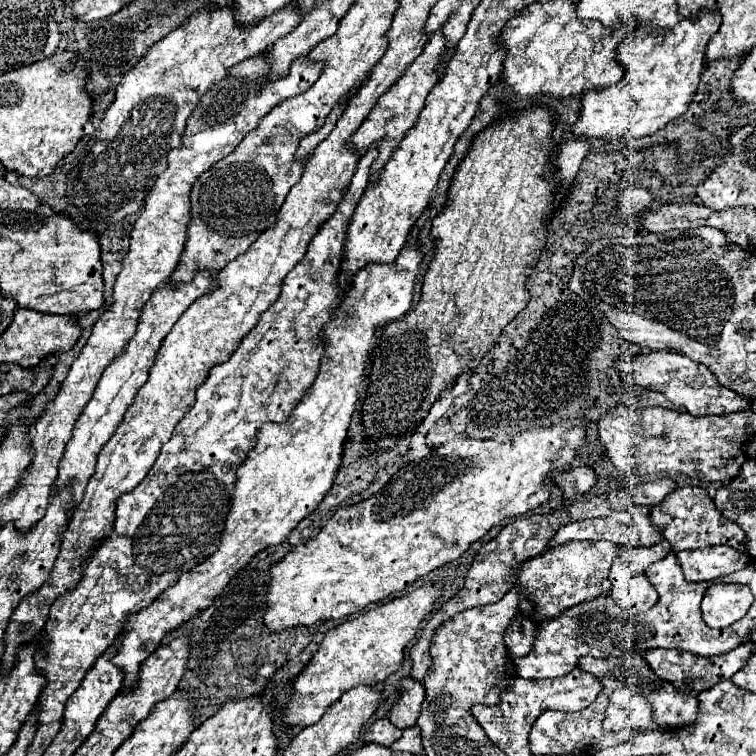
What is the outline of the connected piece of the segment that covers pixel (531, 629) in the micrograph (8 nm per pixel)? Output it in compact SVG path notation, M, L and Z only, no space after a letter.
M517 614L515 620L511 622L511 628L507 628L507 632L505 632L507 650L511 652L513 658L527 656L527 652L531 652L531 648L533 648L535 636L537 636L537 626L533 622L529 622L525 616Z

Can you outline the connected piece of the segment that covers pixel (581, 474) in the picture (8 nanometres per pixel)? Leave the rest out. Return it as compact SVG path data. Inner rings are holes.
M577 466L565 472L559 472L555 476L557 486L563 490L563 496L567 500L575 500L577 496L589 494L593 490L593 486L597 484L597 476L593 472L593 468L589 466Z

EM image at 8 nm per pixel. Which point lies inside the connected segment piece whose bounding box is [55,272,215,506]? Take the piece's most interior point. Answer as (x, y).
(118, 386)

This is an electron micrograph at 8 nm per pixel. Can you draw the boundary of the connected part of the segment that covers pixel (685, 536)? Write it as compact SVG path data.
M679 488L675 492L671 492L671 496L667 496L667 500L663 500L663 504L657 504L651 510L651 518L655 524L661 526L661 532L665 536L665 540L671 544L673 552L681 552L681 550L693 550L693 548L705 548L711 544L727 544L735 550L745 550L745 534L743 530L727 520L713 504L713 500L709 498L709 494L703 488Z

